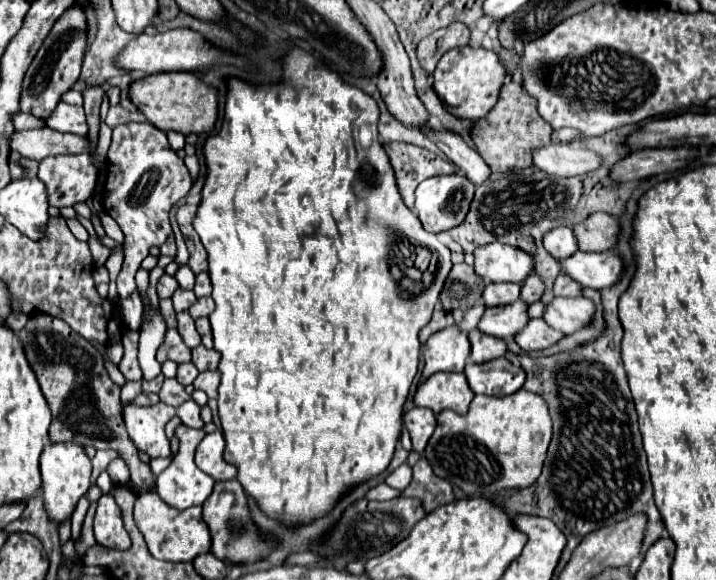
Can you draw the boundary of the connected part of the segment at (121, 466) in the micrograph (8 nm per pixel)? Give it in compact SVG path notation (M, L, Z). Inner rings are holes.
M119 456L107 466L107 472L109 472L109 476L111 476L111 480L113 480L115 484L125 484L127 478L129 478L127 462L125 462L123 458L119 458Z

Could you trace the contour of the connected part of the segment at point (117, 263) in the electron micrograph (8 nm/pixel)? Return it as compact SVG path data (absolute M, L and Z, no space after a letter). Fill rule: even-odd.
M113 250L111 256L109 256L109 260L105 262L105 268L109 270L111 282L117 280L117 276L119 276L119 272L121 272L121 264L123 264L123 254L121 254L119 250Z

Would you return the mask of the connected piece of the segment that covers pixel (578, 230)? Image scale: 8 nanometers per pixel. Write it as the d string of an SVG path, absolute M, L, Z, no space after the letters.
M595 212L571 228L573 228L573 234L577 238L579 250L605 252L605 250L611 250L615 246L619 224L613 216L603 214L603 212Z

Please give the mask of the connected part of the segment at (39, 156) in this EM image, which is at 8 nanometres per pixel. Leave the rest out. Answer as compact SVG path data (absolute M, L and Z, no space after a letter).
M49 126L13 132L9 136L9 148L31 160L43 160L57 154L79 154L87 150L87 146L87 138L75 138L75 134L61 134L51 130Z

